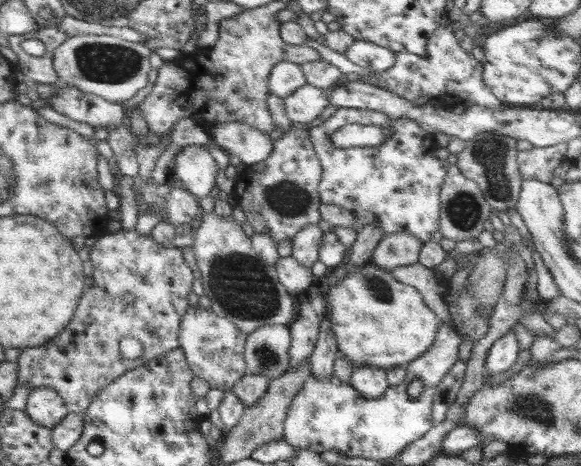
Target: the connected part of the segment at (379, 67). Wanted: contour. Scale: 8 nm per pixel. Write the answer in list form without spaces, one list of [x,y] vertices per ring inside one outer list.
[[[355,39],[345,54],[352,62],[370,68],[375,72],[391,70],[396,62],[396,53],[388,47],[378,46],[376,43]]]

